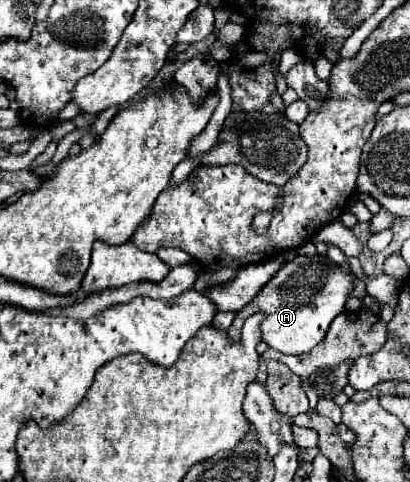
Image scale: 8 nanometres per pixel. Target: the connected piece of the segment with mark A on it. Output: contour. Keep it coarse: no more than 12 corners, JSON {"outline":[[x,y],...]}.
{"outline":[[296,256],[236,312],[262,340],[310,352],[344,310],[356,276]]}

